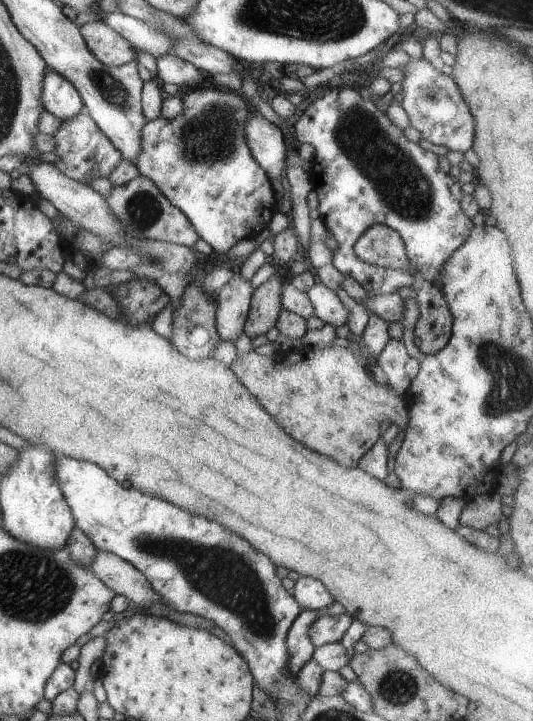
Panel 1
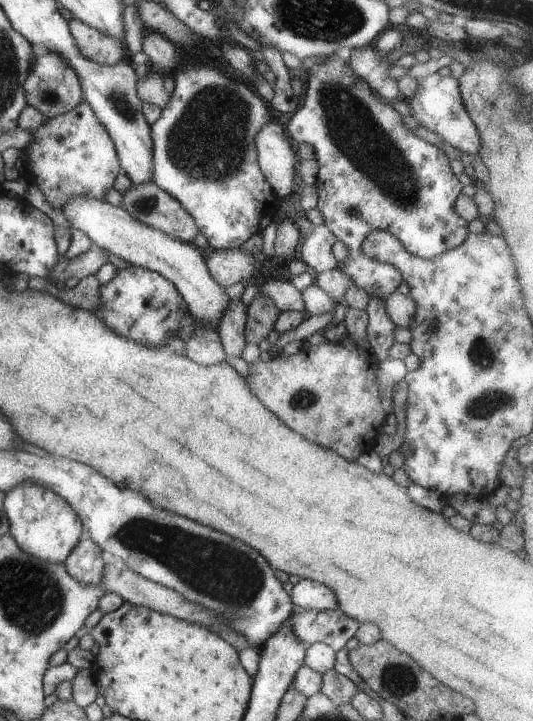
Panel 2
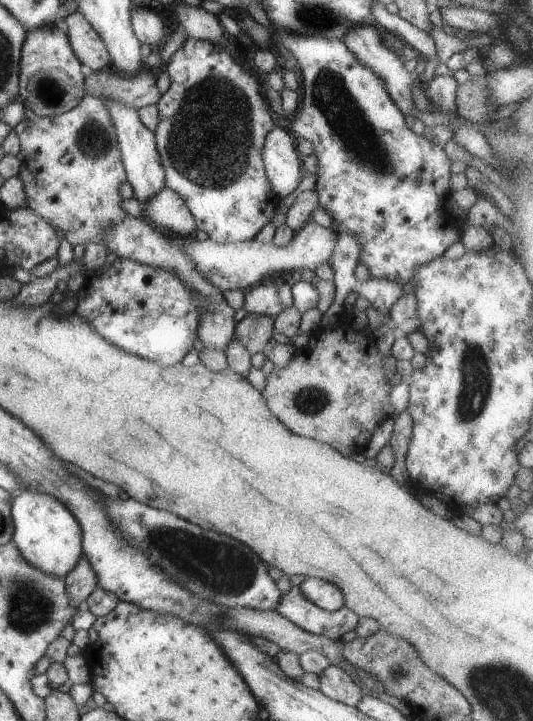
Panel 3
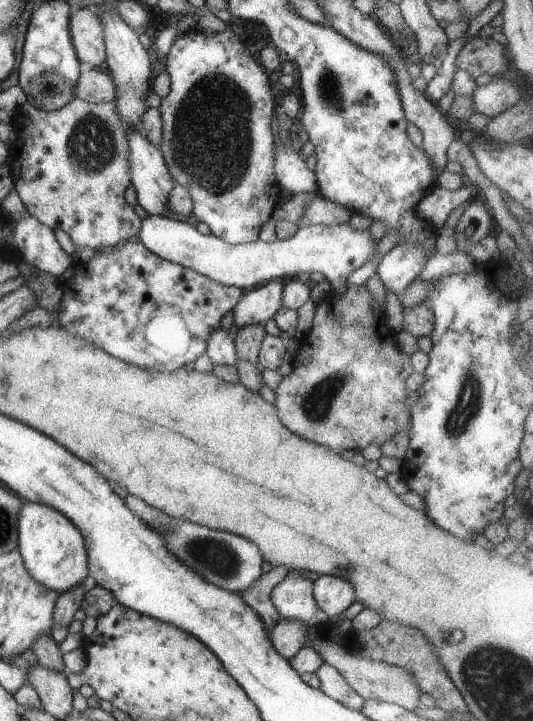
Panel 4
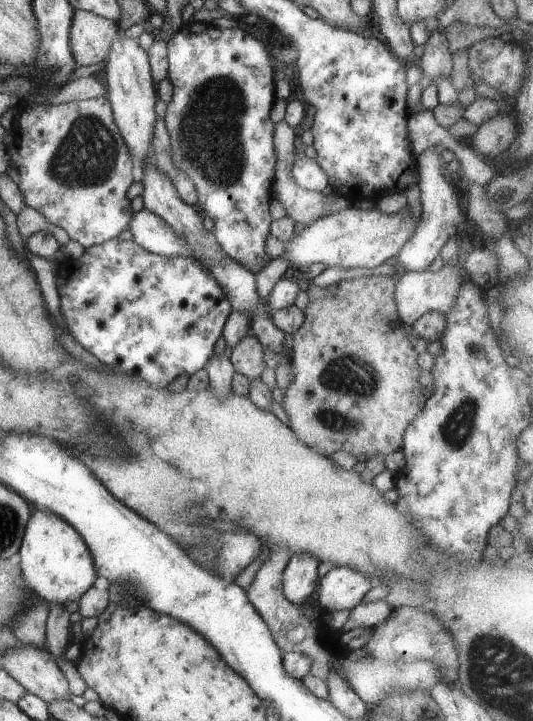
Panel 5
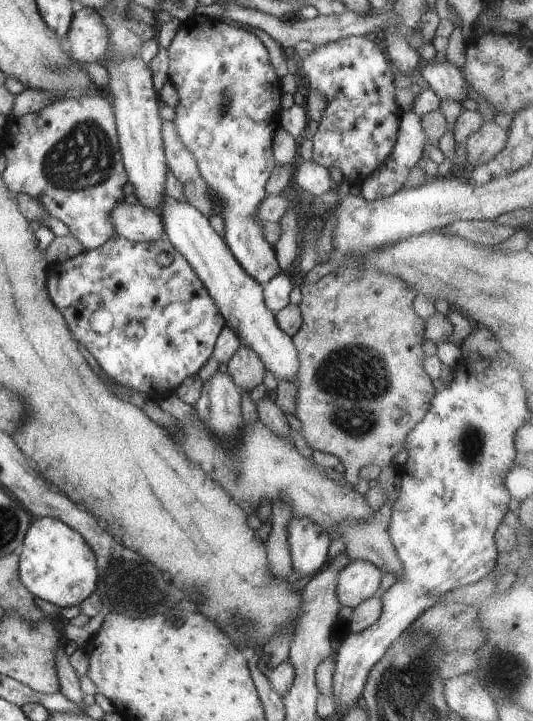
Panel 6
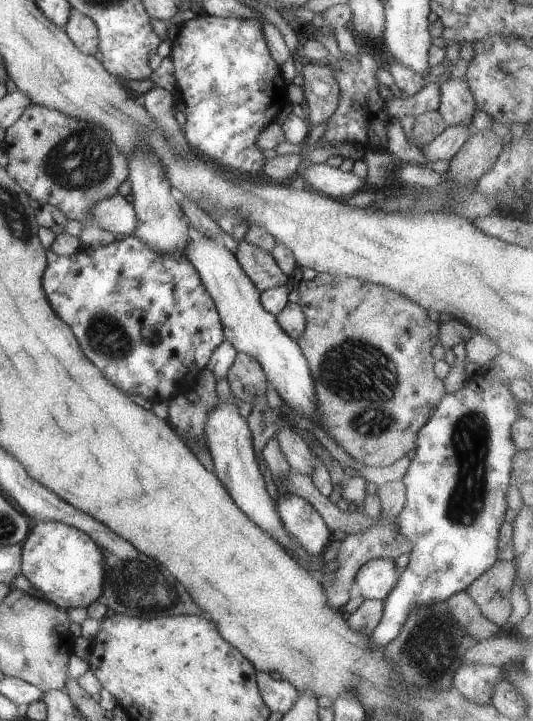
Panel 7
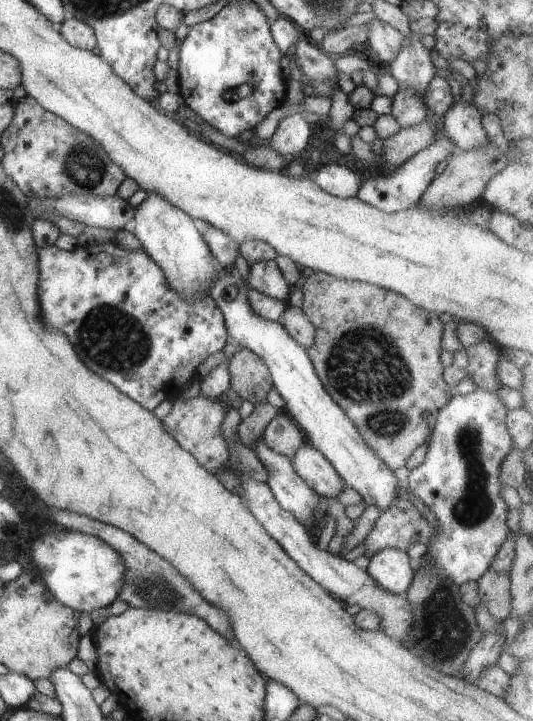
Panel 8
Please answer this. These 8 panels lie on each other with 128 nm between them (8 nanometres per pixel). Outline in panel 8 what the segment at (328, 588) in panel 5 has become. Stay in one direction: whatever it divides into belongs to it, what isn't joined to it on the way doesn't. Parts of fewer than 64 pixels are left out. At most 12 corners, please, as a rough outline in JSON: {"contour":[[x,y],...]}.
{"contour":[[384,548],[363,565],[384,590],[405,596],[415,574],[407,552]]}

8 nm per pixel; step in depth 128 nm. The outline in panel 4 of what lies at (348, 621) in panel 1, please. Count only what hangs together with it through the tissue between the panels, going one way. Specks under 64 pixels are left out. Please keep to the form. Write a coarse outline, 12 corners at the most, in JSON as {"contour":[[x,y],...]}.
{"contour":[[290,570],[271,592],[280,616],[308,628],[352,620],[364,609],[355,600],[330,618],[314,600],[314,581]]}

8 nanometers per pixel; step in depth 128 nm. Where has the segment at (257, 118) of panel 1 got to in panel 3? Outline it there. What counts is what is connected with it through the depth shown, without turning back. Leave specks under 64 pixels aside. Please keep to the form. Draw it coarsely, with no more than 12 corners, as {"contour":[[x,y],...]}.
{"contour":[[275,126],[262,158],[267,179],[281,199],[304,174],[296,140]]}

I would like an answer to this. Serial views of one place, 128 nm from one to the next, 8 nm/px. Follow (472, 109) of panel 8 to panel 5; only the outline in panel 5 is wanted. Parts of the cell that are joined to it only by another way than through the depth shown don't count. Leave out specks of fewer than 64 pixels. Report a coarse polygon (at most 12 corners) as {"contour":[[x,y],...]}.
{"contour":[[430,32],[418,65],[436,82],[452,74],[452,53],[446,35]]}

